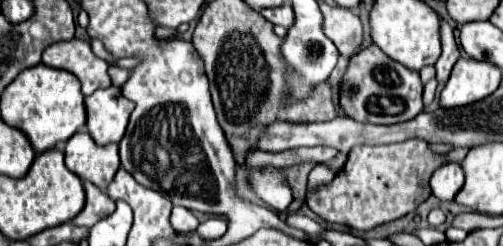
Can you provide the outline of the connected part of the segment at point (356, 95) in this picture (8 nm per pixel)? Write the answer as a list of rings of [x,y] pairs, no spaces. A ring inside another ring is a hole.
[[[378,45],[362,49],[350,59],[348,71],[340,87],[340,107],[344,113],[362,123],[392,125],[414,119],[422,111],[422,83],[416,71],[392,61]]]

